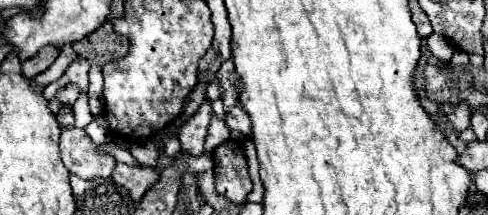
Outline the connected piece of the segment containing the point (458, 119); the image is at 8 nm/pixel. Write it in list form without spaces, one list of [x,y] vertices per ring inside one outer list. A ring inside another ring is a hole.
[[[462,103],[456,111],[448,115],[452,127],[454,127],[456,131],[464,131],[464,129],[468,129],[468,127],[470,127],[470,119],[472,119],[472,111],[470,111],[470,107],[466,107],[466,103]]]

